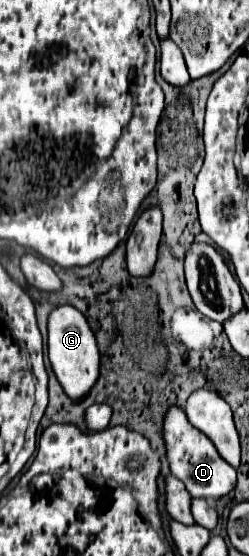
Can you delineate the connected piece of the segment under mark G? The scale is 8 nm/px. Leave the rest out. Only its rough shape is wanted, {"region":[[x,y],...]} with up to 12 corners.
{"region":[[73,306],[49,316],[51,368],[71,400],[99,380],[101,352]]}

